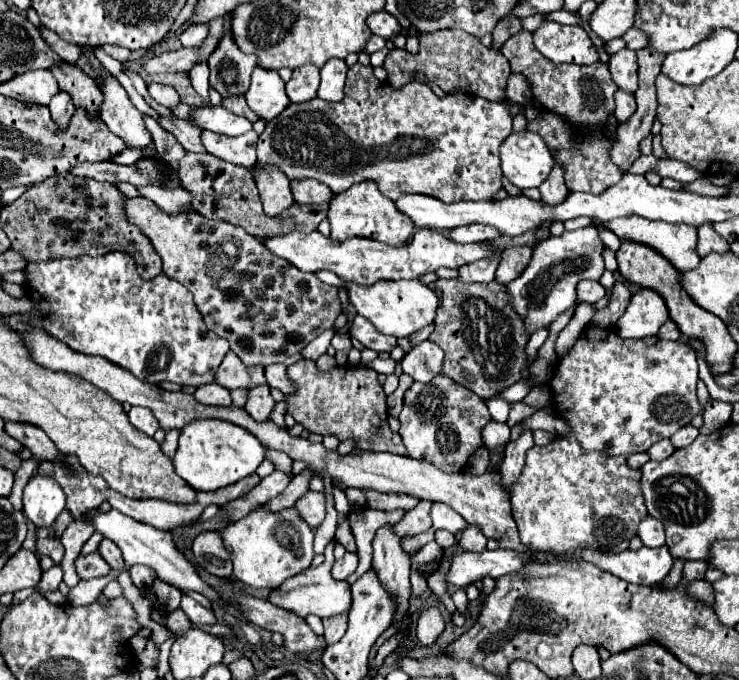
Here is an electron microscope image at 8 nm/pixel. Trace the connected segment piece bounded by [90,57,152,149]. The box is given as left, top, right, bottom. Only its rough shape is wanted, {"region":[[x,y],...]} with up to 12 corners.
{"region":[[104,69],[102,121],[120,135],[130,149],[150,145],[140,111],[126,89]]}

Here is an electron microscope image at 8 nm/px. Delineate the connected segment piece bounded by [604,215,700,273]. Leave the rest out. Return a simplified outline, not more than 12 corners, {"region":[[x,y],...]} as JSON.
{"region":[[620,217],[604,223],[620,239],[650,245],[678,271],[692,271],[696,227]]}

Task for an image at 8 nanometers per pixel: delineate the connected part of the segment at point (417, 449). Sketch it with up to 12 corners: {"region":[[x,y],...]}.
{"region":[[438,375],[406,391],[400,437],[412,459],[462,471],[488,407]]}

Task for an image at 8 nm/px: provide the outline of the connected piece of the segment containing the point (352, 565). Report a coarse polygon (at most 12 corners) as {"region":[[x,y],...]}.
{"region":[[346,553],[334,563],[332,577],[348,579],[358,567],[358,553]]}

